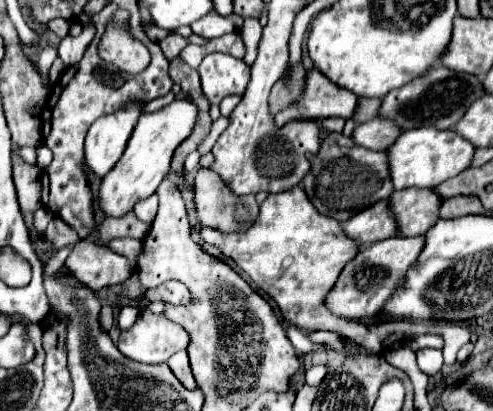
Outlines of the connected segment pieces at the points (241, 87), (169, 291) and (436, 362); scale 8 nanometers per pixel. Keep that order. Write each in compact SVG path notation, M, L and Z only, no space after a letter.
M209 54L201 62L203 94L211 104L219 104L225 96L243 96L249 82L249 66L243 60L225 54Z
M167 282L161 288L155 288L151 294L145 294L147 300L165 300L171 304L189 304L189 290L181 282Z
M419 350L417 352L417 364L427 376L435 376L437 372L441 372L443 356L441 356L441 352L423 352L423 350Z

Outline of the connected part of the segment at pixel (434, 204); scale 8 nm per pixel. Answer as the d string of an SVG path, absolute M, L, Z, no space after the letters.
M405 188L395 190L389 204L397 216L399 232L403 236L421 236L439 220L443 198L429 188Z

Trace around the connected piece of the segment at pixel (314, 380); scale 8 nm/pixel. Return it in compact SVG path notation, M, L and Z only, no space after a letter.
M317 364L305 372L305 380L307 384L319 384L325 378L325 374L327 374L327 364Z

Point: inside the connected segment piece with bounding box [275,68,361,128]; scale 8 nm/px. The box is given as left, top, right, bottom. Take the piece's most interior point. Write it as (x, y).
(321, 99)

